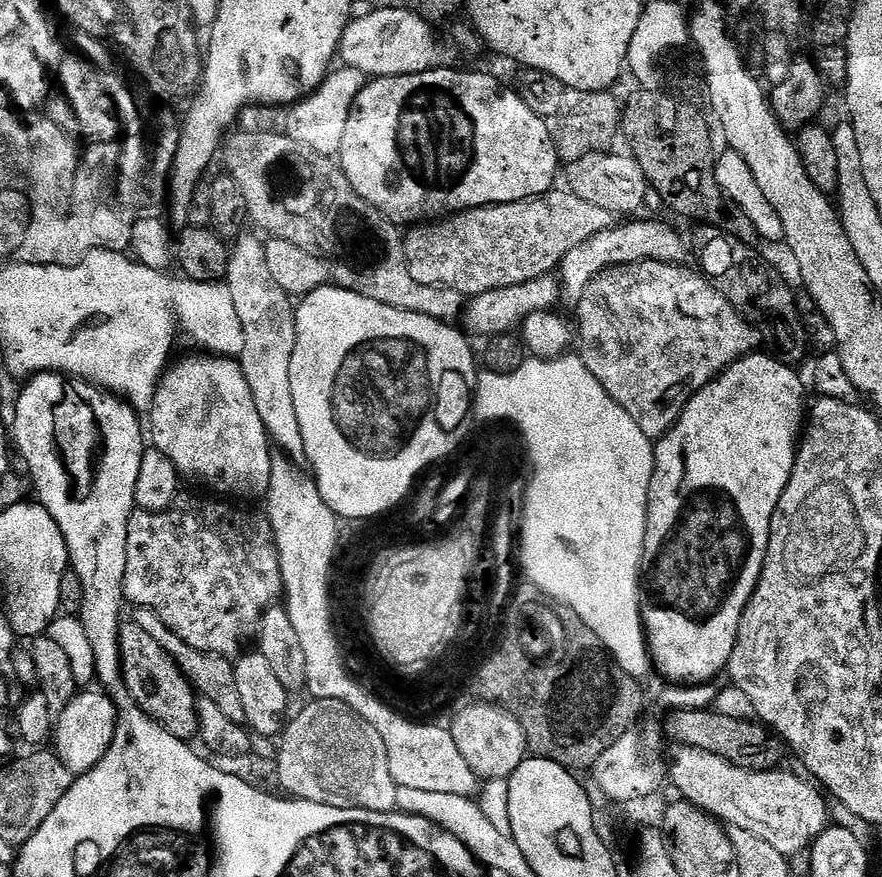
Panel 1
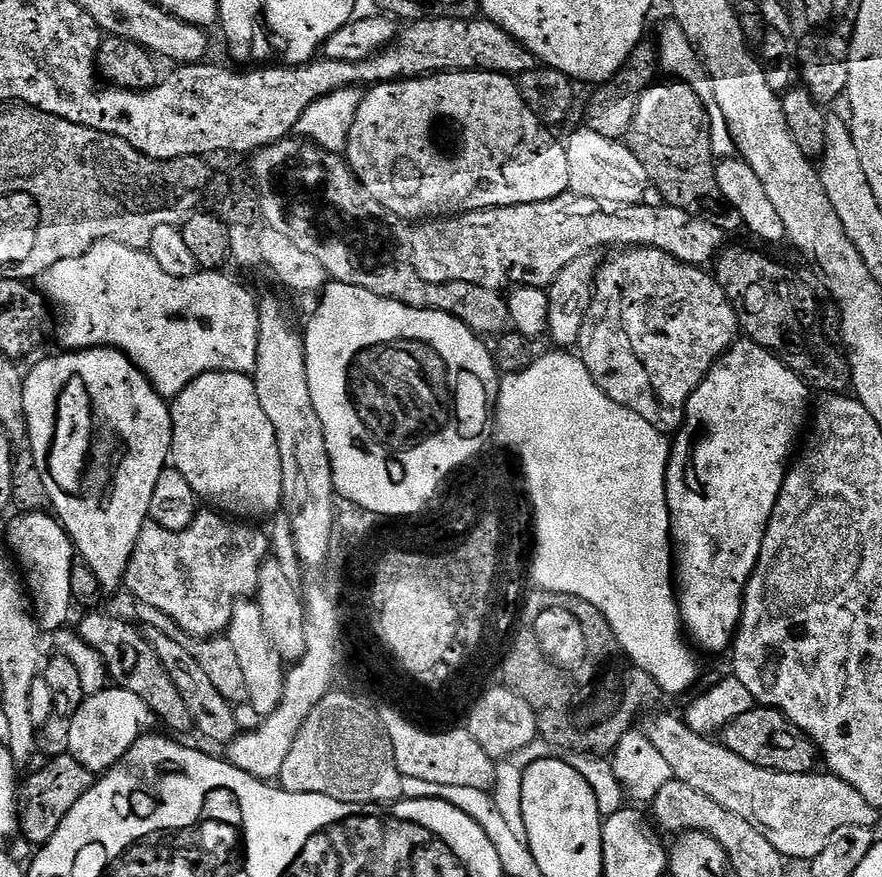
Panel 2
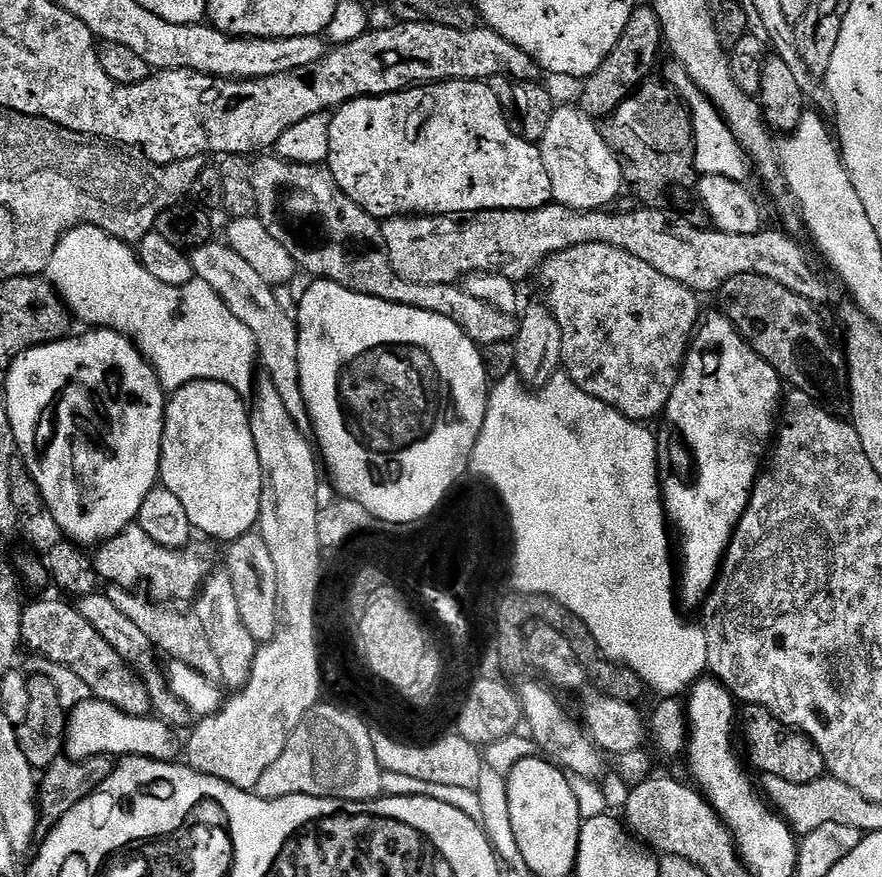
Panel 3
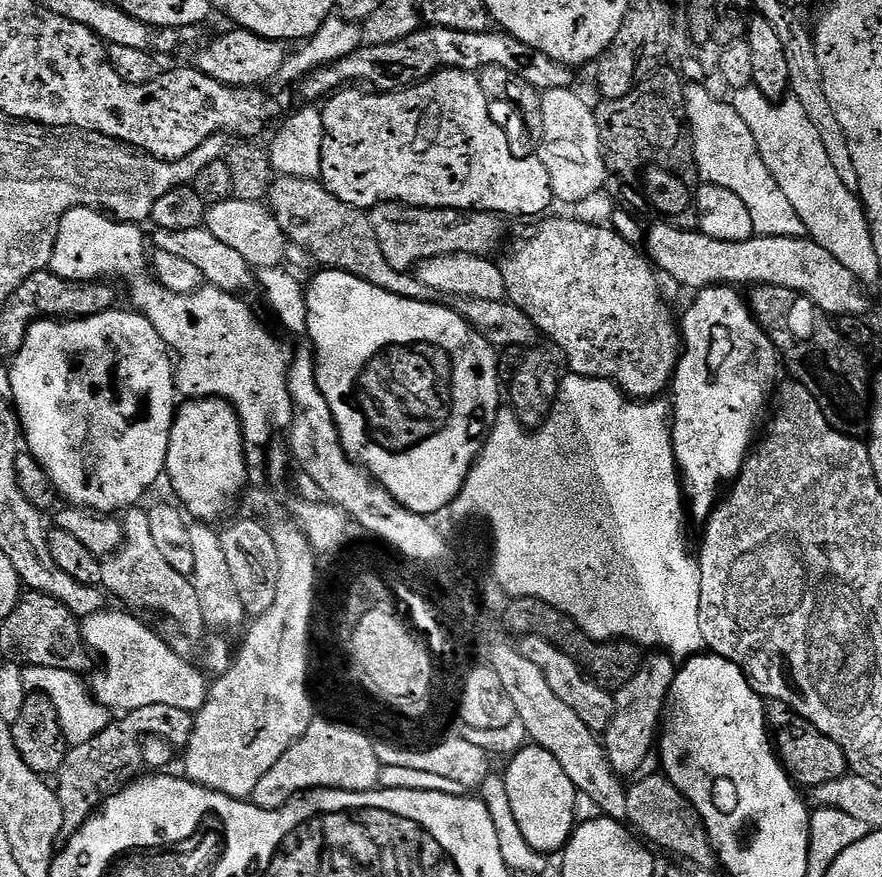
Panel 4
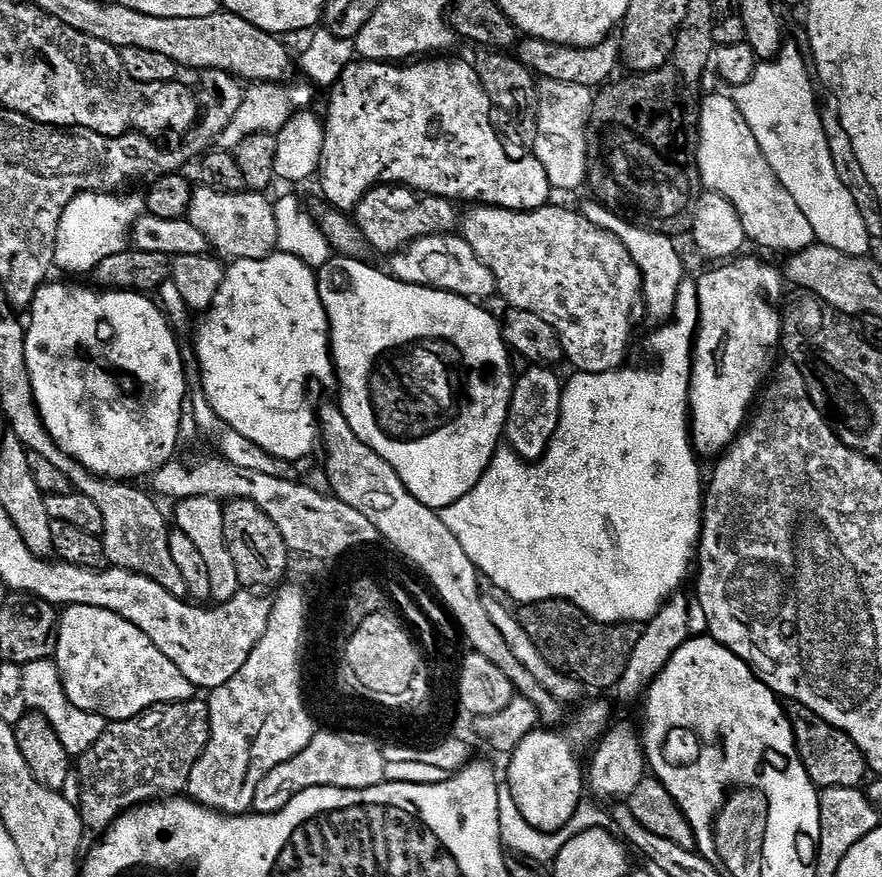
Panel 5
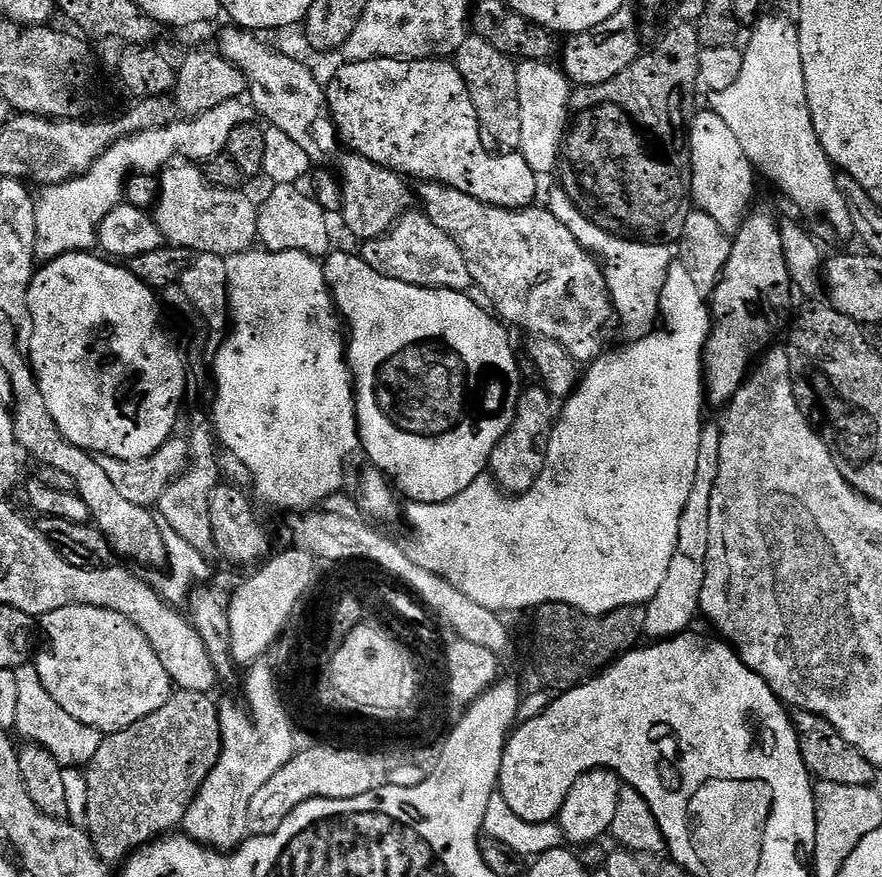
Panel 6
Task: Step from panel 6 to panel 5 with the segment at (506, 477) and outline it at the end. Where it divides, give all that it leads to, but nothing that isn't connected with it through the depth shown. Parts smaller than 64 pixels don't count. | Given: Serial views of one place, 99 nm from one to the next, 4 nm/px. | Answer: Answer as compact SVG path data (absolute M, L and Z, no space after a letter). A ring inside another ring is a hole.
M528 366L524 373L515 377L512 385L512 401L508 411L506 444L521 460L541 460L558 430L560 407L564 390L562 380L548 366Z

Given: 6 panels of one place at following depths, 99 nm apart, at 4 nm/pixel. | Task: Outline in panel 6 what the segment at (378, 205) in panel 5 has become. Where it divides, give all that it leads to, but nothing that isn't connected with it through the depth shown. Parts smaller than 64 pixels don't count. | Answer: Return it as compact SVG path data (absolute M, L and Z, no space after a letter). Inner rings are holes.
M349 151L348 156L340 160L339 179L342 181L342 217L344 224L357 236L360 242L366 240L376 240L380 236L386 235L393 226L404 217L404 213L409 211L414 204L414 192L408 189L409 181L398 172L393 172L391 168L383 168L380 164L370 162L364 156L360 156L354 151Z

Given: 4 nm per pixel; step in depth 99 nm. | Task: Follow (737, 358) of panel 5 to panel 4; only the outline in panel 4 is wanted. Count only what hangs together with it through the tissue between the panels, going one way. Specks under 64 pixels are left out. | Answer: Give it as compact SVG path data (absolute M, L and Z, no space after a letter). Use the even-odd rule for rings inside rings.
M732 286L699 289L695 293L696 301L689 306L684 320L682 316L682 355L674 377L676 404L674 400L673 444L682 473L686 504L690 509L691 519L693 516L699 522L707 521L712 509L721 499L722 489L740 475L754 444L752 431L755 430L764 407L770 404L770 397L778 384L776 375L782 372L780 353L774 342L756 320L745 297L740 297L736 292L739 291Z

